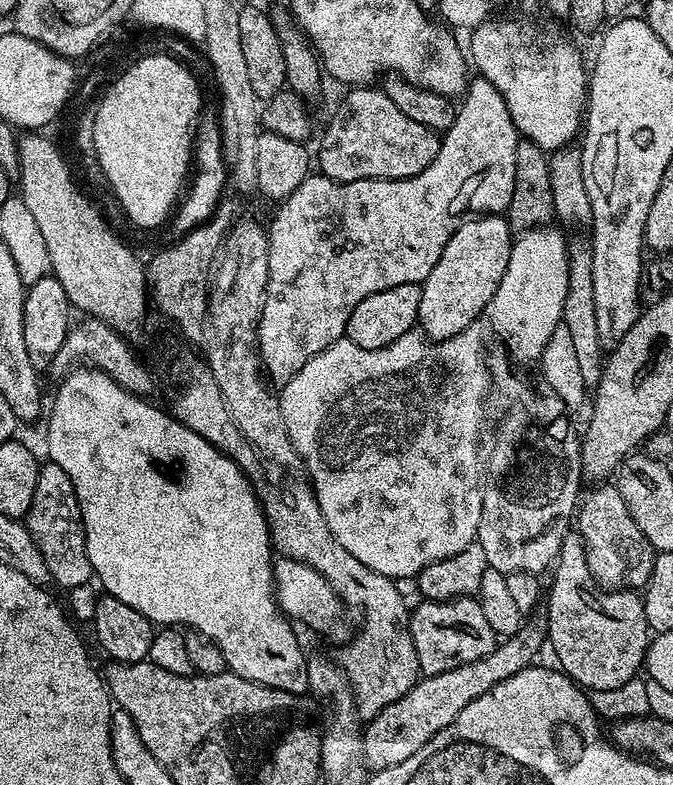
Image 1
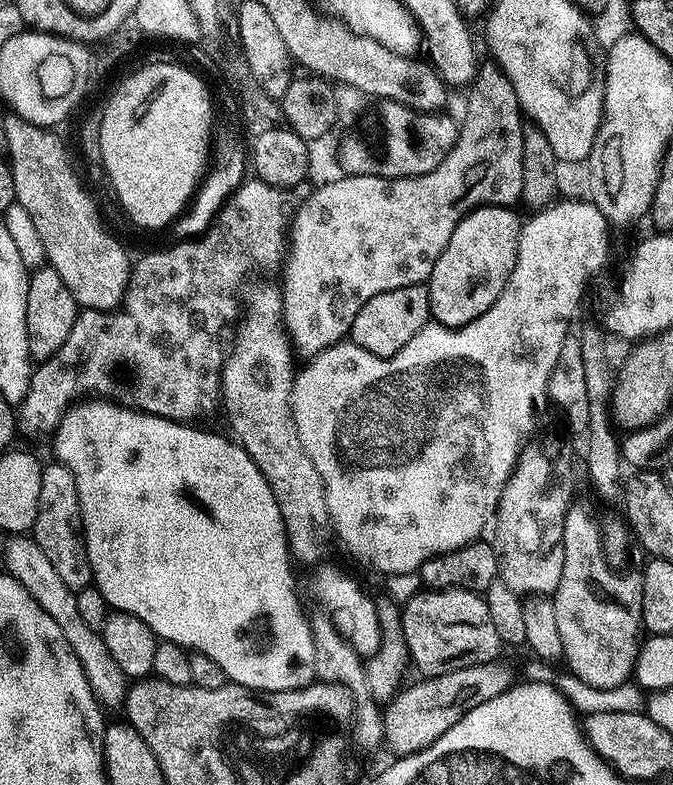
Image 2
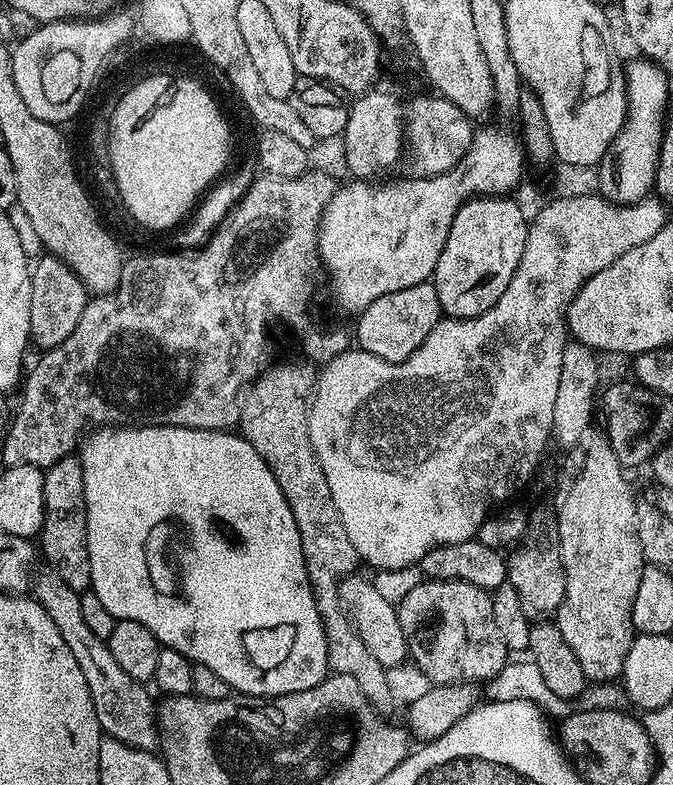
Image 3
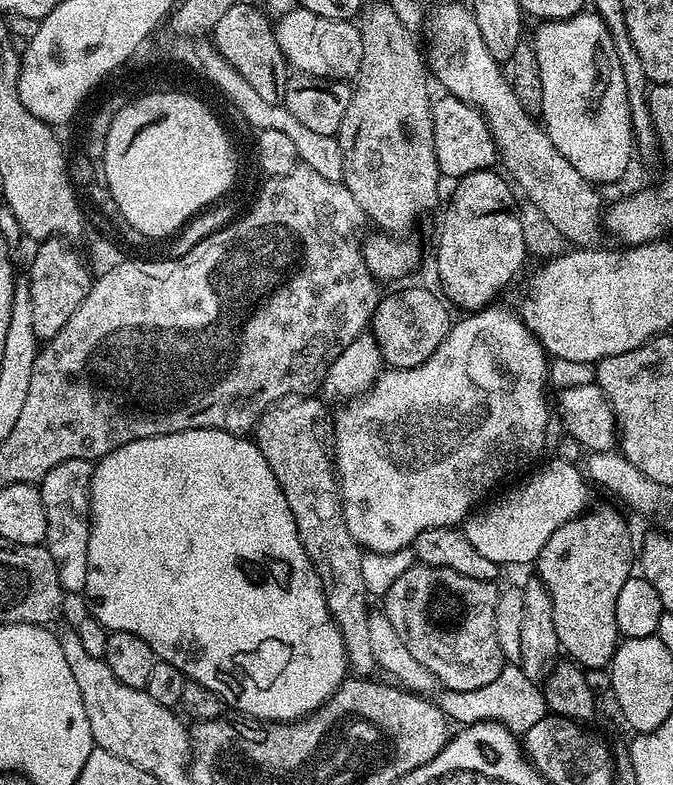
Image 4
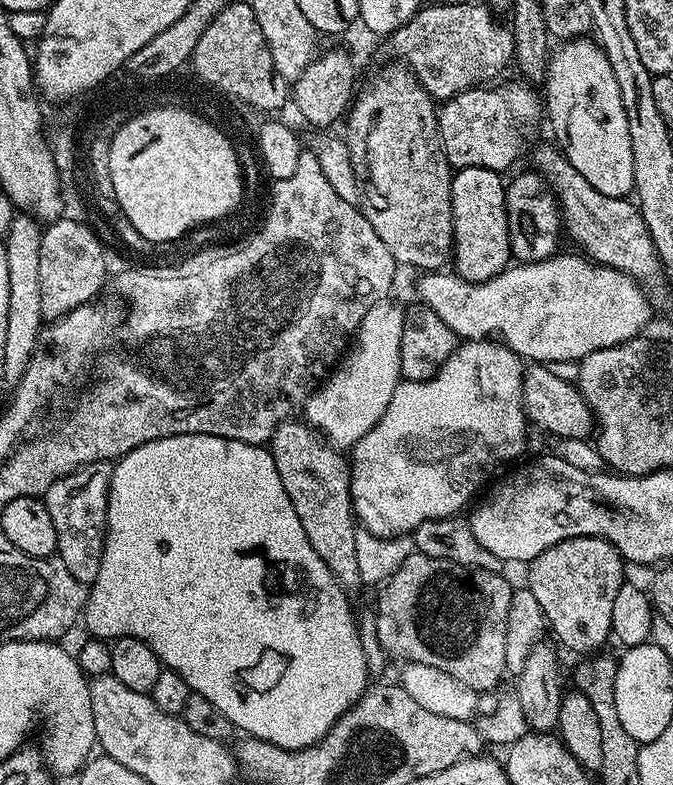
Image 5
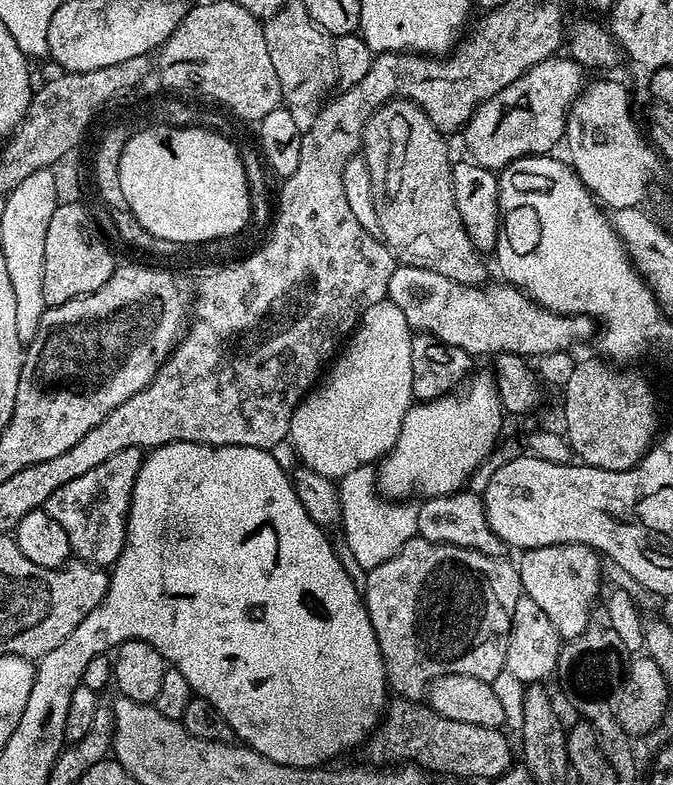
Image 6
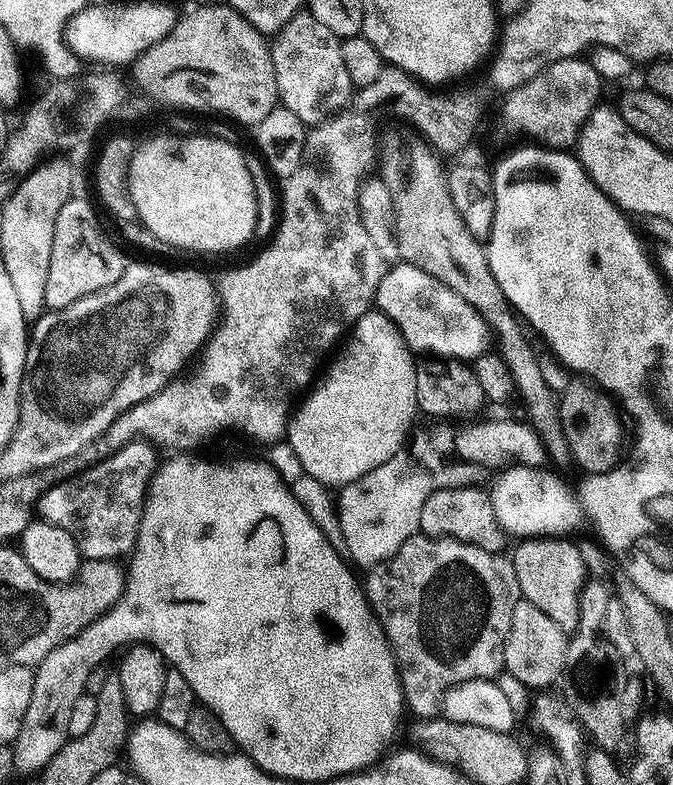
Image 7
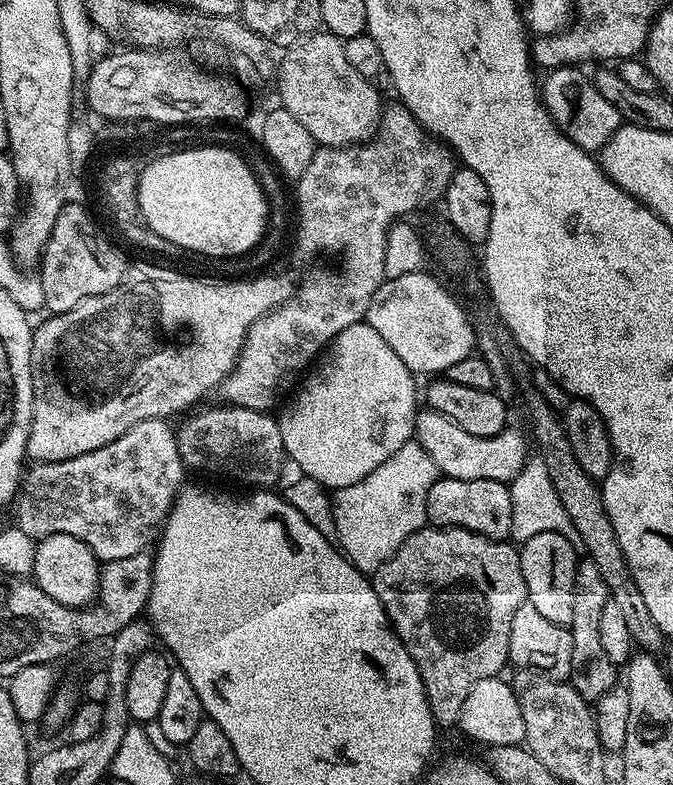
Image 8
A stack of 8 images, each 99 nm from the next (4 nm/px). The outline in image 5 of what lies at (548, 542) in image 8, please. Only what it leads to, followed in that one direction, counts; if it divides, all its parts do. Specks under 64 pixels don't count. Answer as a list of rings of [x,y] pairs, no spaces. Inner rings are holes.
[[[600,536],[570,538],[550,546],[527,565],[526,587],[538,598],[547,627],[576,654],[592,654],[612,636],[614,598],[626,583],[625,561],[615,544]]]

